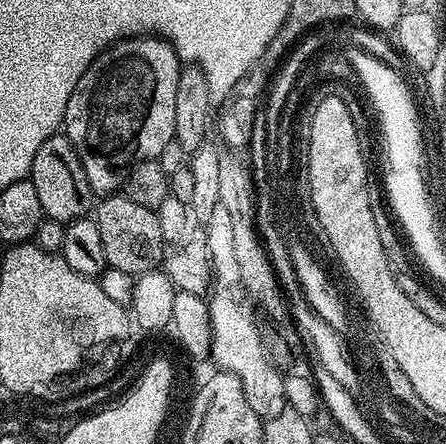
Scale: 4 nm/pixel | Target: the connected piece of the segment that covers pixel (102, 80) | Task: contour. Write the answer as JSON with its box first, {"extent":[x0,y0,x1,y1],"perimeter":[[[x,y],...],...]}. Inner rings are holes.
{"extent":[63,33,183,196],"perimeter":[[[146,33],[110,43],[93,58],[83,77],[79,77],[79,85],[75,85],[71,101],[67,101],[63,133],[75,145],[79,161],[83,161],[87,181],[98,196],[116,192],[122,186],[123,173],[137,163],[157,159],[167,143],[174,140],[175,93],[179,90],[182,66],[183,61],[169,40]]]}

